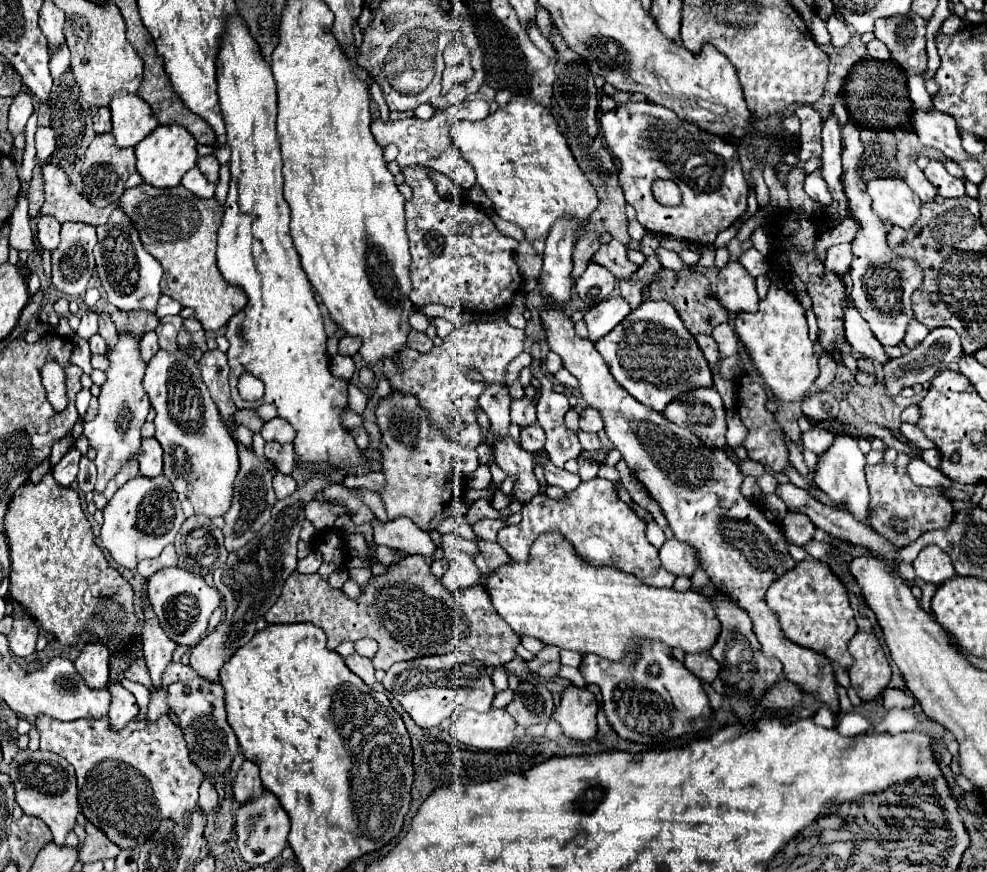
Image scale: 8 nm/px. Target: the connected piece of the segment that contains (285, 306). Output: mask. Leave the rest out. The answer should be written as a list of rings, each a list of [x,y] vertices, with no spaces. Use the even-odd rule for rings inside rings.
[[[233,16],[233,20],[229,20],[229,24],[225,24],[225,36],[221,36],[221,48],[217,52],[217,96],[219,96],[219,108],[221,108],[221,114],[223,114],[223,122],[225,122],[225,128],[227,128],[227,144],[231,148],[231,184],[229,184],[229,194],[227,194],[227,200],[225,200],[225,216],[223,216],[223,222],[219,226],[219,238],[217,238],[217,264],[219,264],[219,270],[223,274],[223,278],[229,282],[229,284],[235,284],[235,286],[241,286],[249,298],[247,306],[235,314],[229,324],[227,324],[227,340],[231,342],[231,348],[227,352],[227,360],[229,360],[229,368],[231,368],[231,374],[229,374],[229,384],[231,384],[231,400],[235,402],[237,408],[251,408],[253,402],[245,402],[239,392],[237,392],[237,382],[239,382],[239,376],[249,372],[253,374],[255,378],[259,378],[263,384],[265,384],[265,394],[261,400],[255,402],[255,406],[259,404],[275,404],[279,408],[279,416],[285,418],[289,424],[293,424],[293,428],[297,430],[297,438],[293,442],[295,446],[295,454],[297,454],[297,460],[299,462],[329,462],[333,466],[339,466],[339,468],[347,468],[347,474],[367,474],[371,472],[371,468],[367,466],[365,458],[359,454],[359,448],[355,444],[355,440],[349,436],[349,432],[341,426],[341,410],[343,406],[347,406],[347,382],[345,380],[339,380],[335,378],[331,372],[329,372],[329,356],[327,356],[327,336],[325,336],[325,328],[323,328],[323,316],[319,312],[319,306],[317,306],[317,300],[315,300],[315,294],[311,290],[311,284],[301,268],[301,262],[299,262],[299,254],[291,242],[291,234],[289,234],[289,220],[291,220],[291,212],[289,212],[289,206],[283,198],[283,174],[281,174],[281,168],[283,168],[283,160],[281,160],[281,154],[279,154],[279,140],[277,140],[277,132],[275,132],[275,118],[277,118],[277,94],[275,94],[275,80],[273,80],[273,74],[271,74],[271,68],[269,68],[269,62],[265,62],[265,58],[261,56],[259,48],[257,48],[257,42],[249,36],[249,30],[245,28],[245,22],[241,20],[241,16]]]

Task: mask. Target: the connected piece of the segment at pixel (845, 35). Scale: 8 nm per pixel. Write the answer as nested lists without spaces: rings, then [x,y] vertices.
[[[831,16],[831,18],[827,20],[827,28],[829,28],[829,32],[831,32],[831,44],[833,44],[833,46],[845,46],[845,44],[849,42],[851,32],[849,32],[849,28],[847,28],[839,18]]]

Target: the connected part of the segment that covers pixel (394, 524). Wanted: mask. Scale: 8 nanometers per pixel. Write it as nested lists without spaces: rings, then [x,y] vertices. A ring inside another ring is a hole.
[[[395,518],[387,522],[373,520],[373,540],[377,544],[405,550],[407,554],[421,554],[431,558],[435,552],[435,544],[425,530],[421,530],[409,518]]]

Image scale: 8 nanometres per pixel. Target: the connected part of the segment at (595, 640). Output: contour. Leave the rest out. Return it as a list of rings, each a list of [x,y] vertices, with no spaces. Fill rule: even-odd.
[[[543,532],[533,542],[525,564],[503,564],[497,574],[485,576],[481,584],[489,592],[497,614],[503,616],[519,636],[527,634],[543,644],[575,650],[579,654],[591,652],[607,660],[625,658],[627,652],[635,650],[635,640],[661,640],[671,648],[681,648],[683,652],[703,652],[715,644],[719,634],[719,620],[715,618],[711,602],[703,594],[695,590],[677,592],[673,588],[653,588],[613,566],[591,566],[559,532]]]

